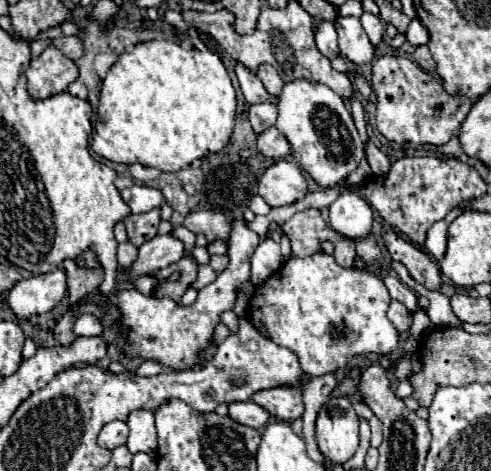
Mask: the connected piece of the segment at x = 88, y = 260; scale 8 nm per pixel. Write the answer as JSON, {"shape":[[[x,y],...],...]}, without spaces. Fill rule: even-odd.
{"shape":[[[83,251],[77,259],[75,259],[77,267],[101,267],[101,261],[97,259],[95,251]]]}

